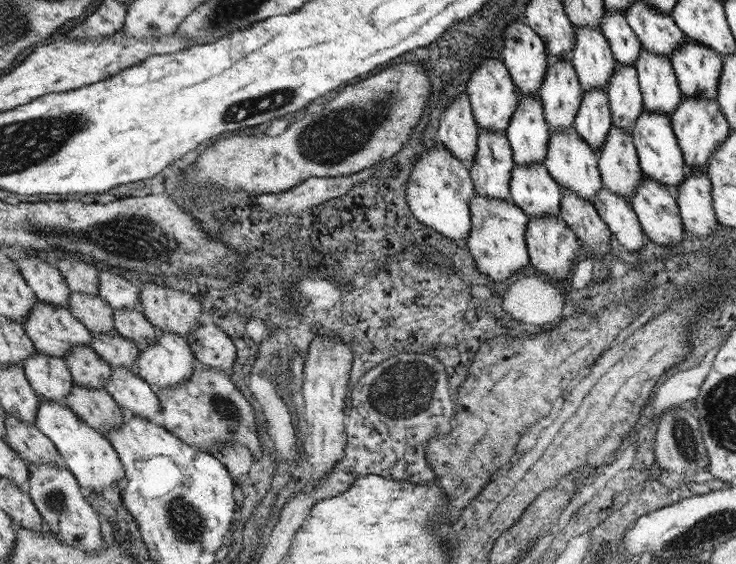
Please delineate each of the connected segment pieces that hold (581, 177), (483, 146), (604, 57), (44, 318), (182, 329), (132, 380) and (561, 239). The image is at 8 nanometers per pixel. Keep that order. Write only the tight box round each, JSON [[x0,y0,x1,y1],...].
[[543,128,603,204],[469,130,513,200],[569,26,615,90],[23,300,93,358],[139,278,201,336],[105,366,161,420],[527,216,581,280]]

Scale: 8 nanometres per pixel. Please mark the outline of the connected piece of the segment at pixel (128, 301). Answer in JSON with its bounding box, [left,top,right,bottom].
[99,272,137,310]

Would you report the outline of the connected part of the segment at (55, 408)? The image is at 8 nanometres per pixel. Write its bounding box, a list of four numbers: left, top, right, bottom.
[35,396,123,496]

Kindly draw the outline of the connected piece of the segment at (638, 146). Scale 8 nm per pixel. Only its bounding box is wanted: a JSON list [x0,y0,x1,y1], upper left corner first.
[631,108,687,192]

